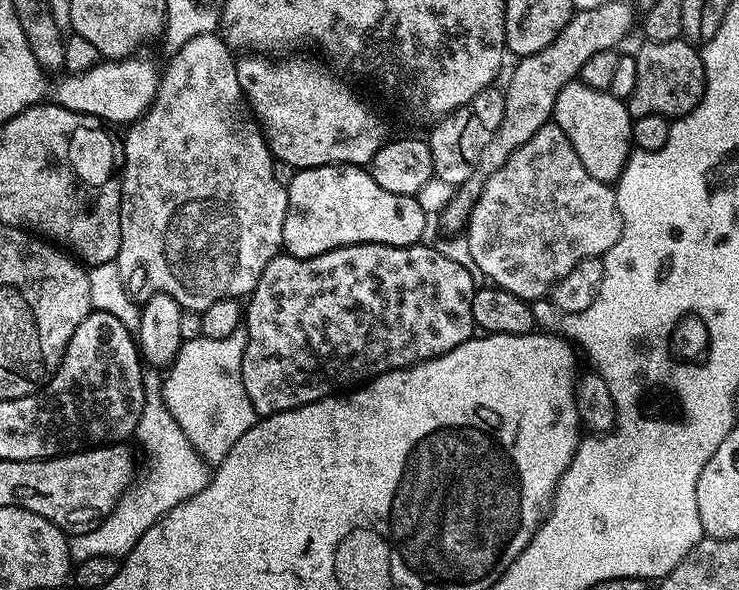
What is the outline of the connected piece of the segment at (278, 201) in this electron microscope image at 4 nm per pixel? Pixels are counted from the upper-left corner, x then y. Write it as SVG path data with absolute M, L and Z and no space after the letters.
M211 32L198 34L198 38L190 38L186 46L175 49L171 53L172 61L168 69L163 69L160 88L152 99L152 104L143 117L127 129L128 137L122 140L122 175L120 177L120 221L122 222L122 246L116 255L115 264L122 274L124 288L137 301L149 300L154 294L165 292L170 294L180 304L180 307L190 312L204 312L206 306L214 306L222 298L247 297L262 278L262 270L275 257L281 255L284 247L282 226L286 222L288 209L288 189L274 178L273 154L264 141L260 125L256 123L251 108L242 94L242 86L238 86L237 57L229 48L223 35Z

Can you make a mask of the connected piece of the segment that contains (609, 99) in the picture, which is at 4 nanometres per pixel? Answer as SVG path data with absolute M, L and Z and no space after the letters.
M579 78L572 80L558 94L558 102L552 111L552 120L570 138L574 154L582 158L582 166L598 182L612 184L619 180L629 156L634 151L632 121L625 101L614 98L611 92L583 84Z

